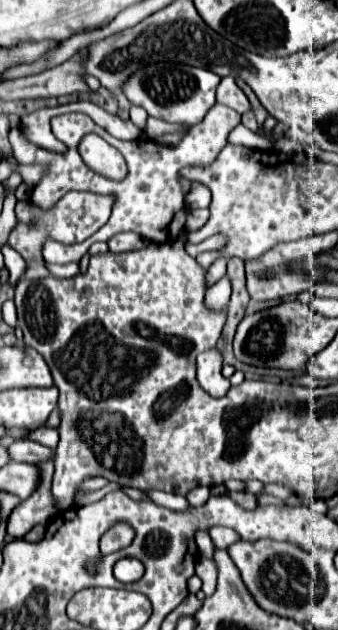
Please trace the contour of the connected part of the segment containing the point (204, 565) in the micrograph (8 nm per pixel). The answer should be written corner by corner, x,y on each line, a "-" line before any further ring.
200,559
196,565
196,575
202,579
202,591
210,597
216,591
216,563
214,559

